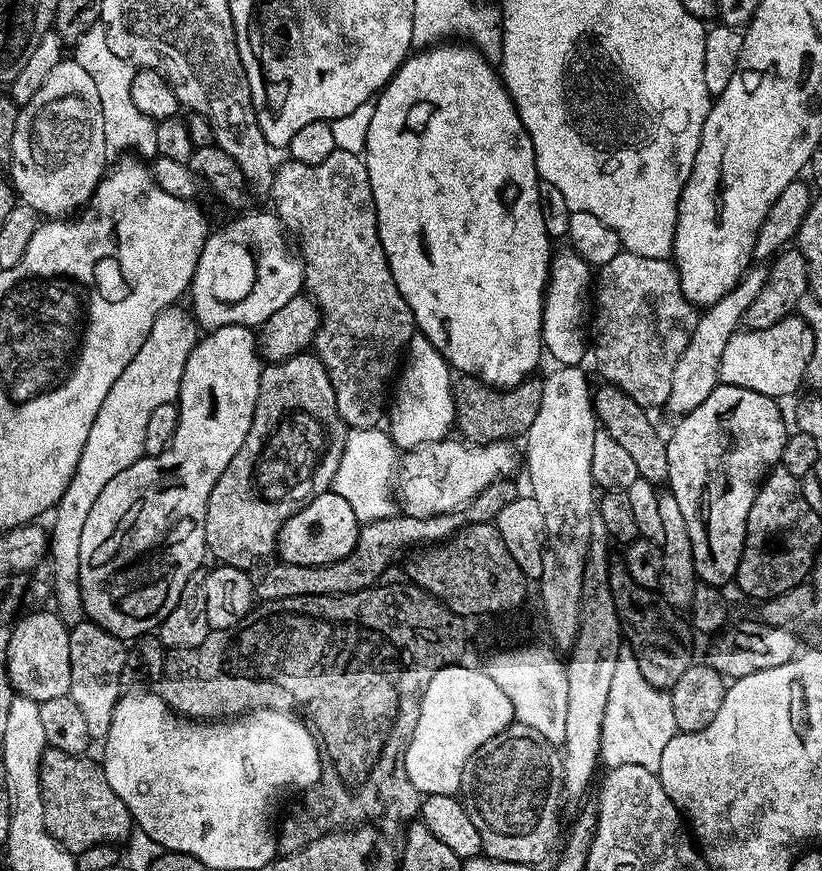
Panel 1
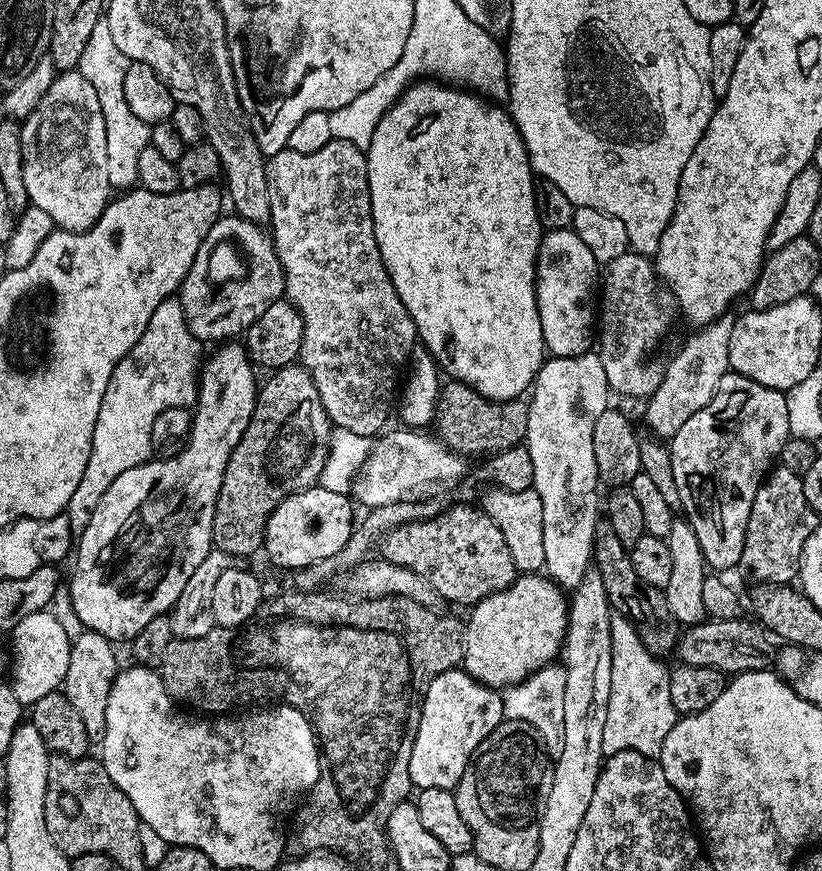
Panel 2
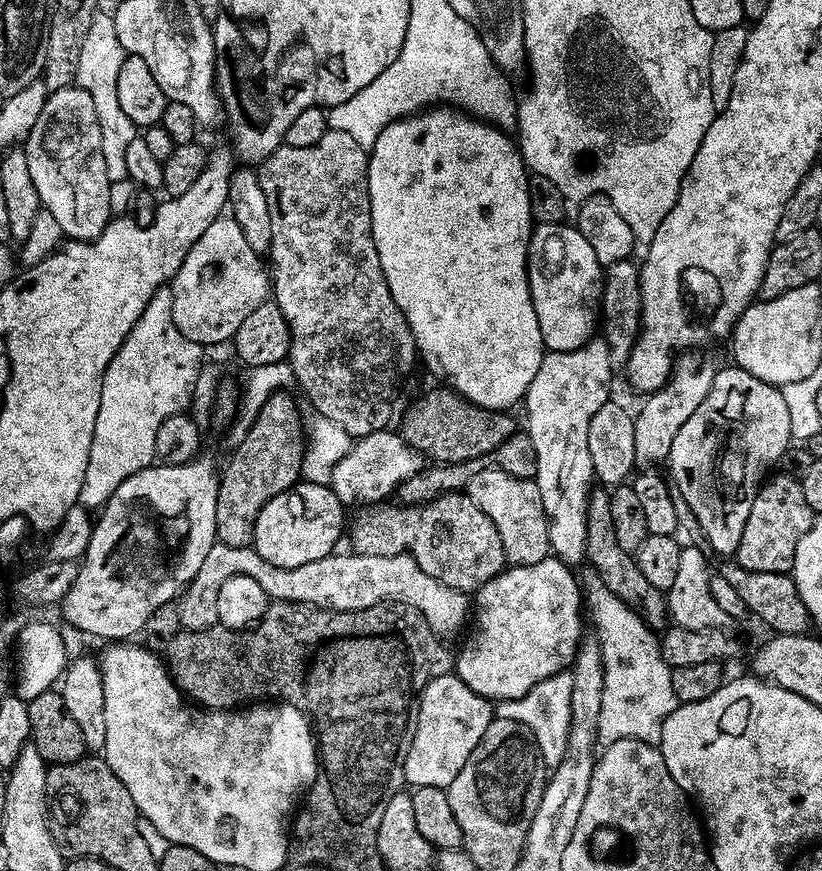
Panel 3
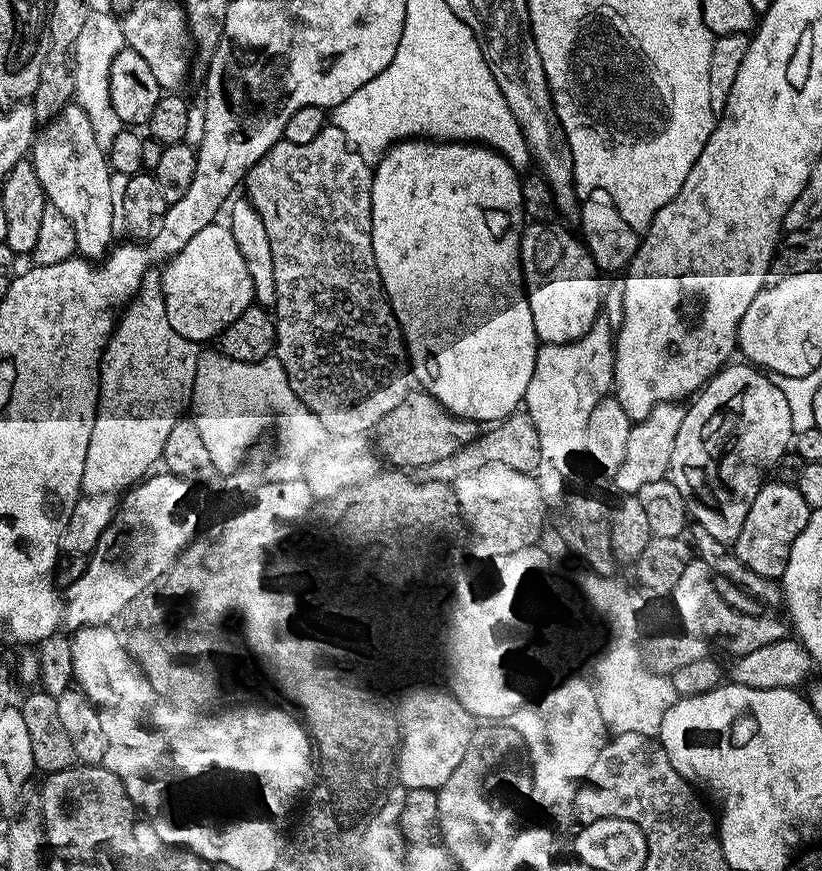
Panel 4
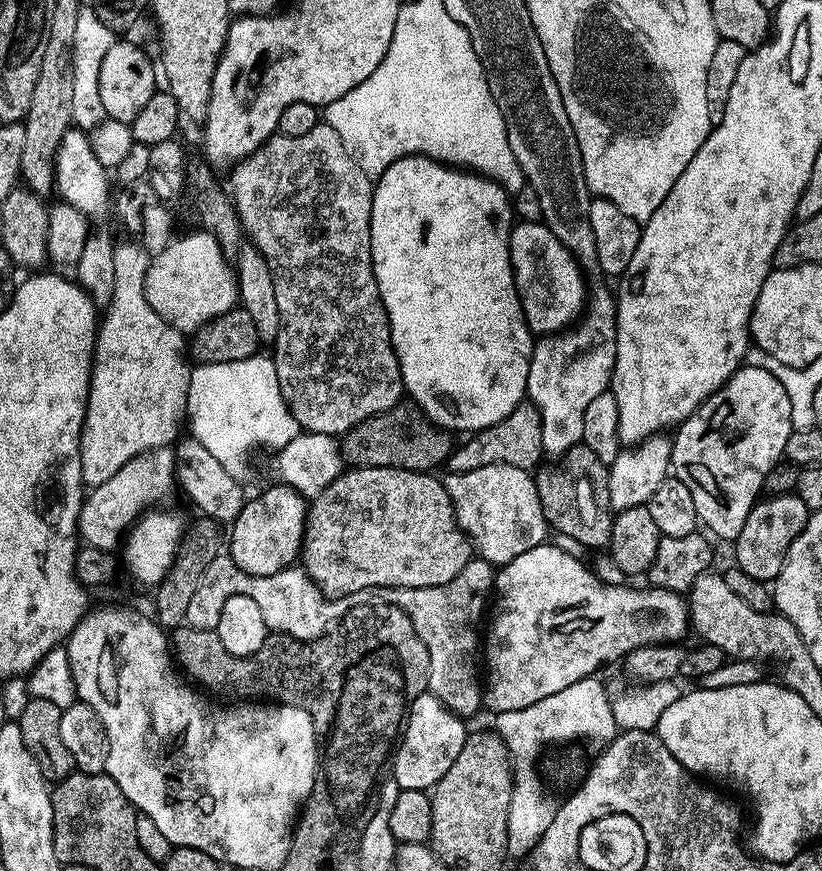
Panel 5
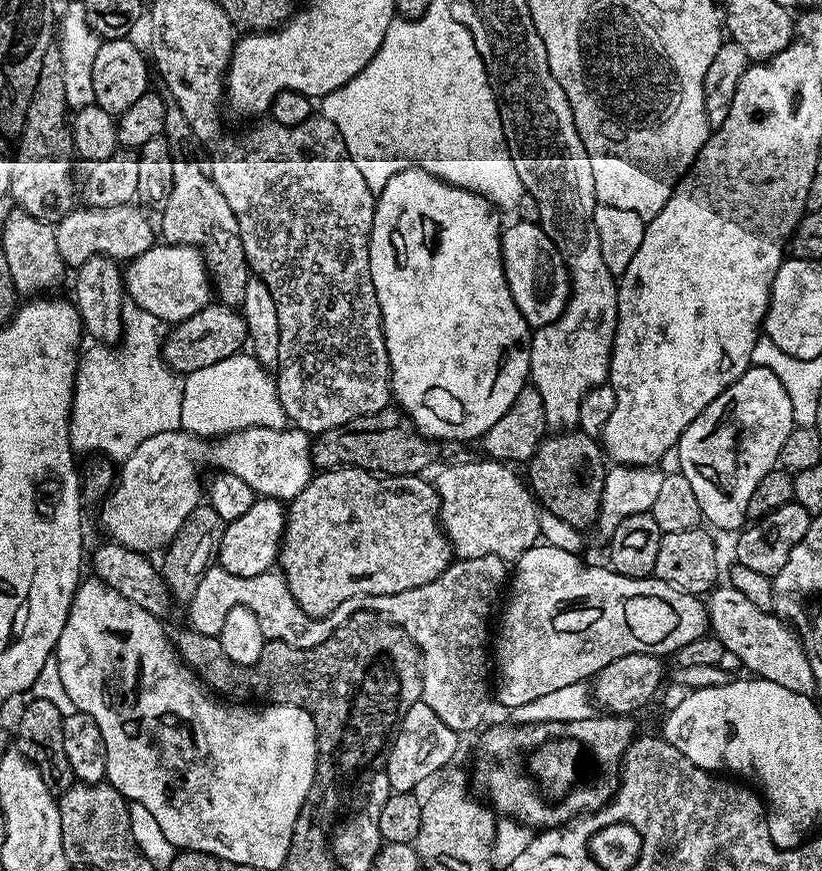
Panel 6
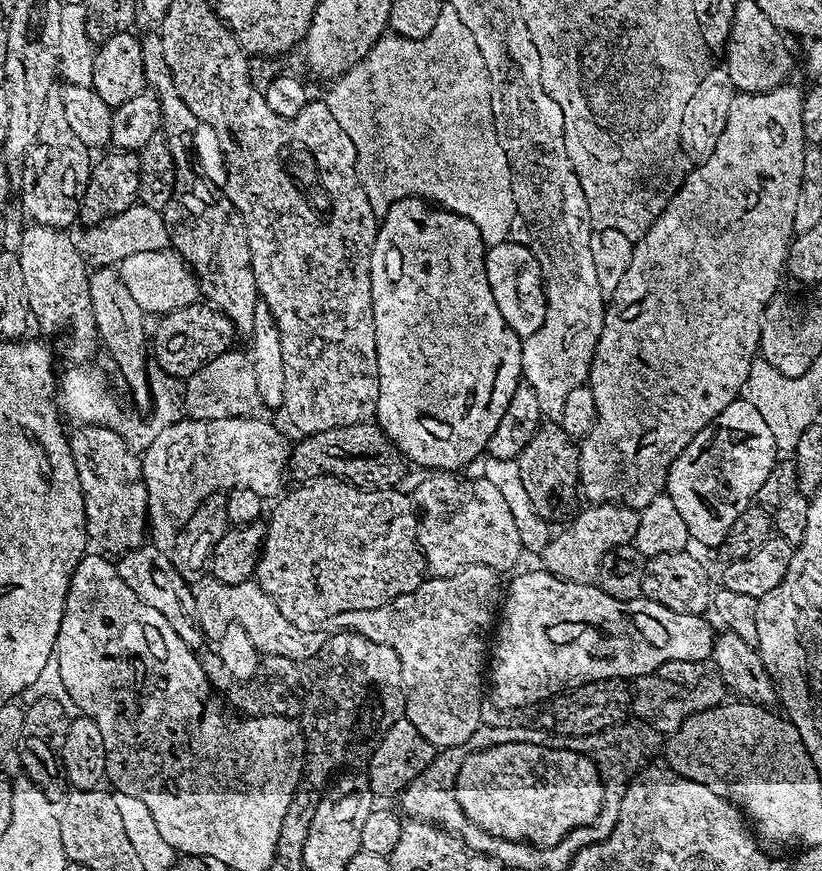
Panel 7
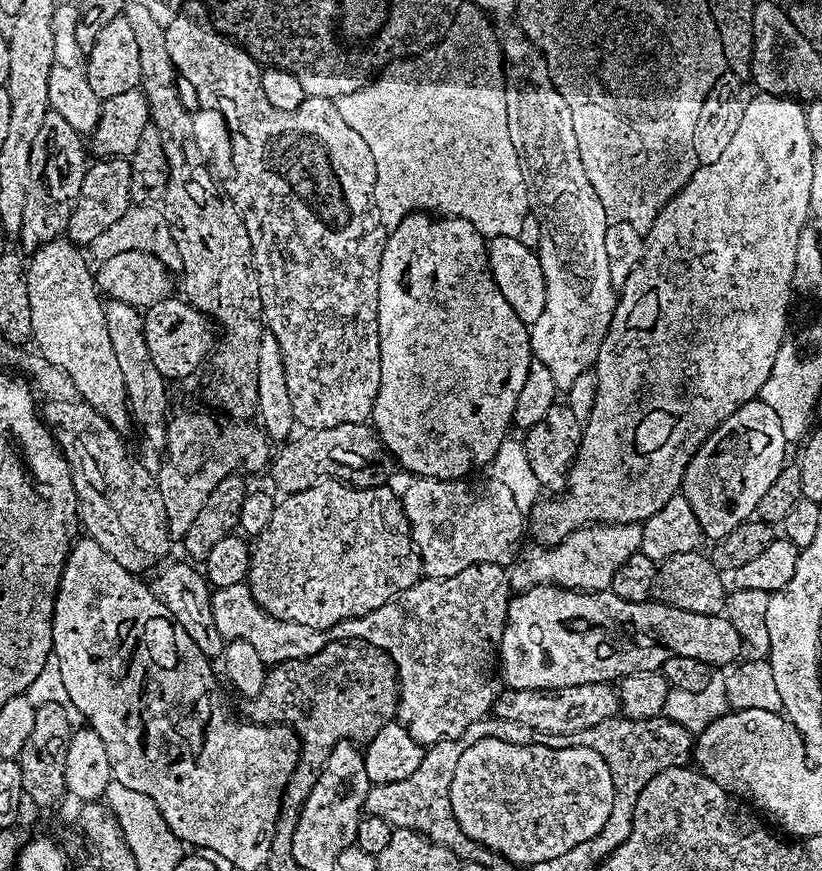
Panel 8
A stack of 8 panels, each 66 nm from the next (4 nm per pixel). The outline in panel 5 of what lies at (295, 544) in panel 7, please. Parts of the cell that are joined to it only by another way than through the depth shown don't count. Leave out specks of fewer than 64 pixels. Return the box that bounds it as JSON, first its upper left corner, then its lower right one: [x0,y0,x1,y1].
[302,466,474,598]

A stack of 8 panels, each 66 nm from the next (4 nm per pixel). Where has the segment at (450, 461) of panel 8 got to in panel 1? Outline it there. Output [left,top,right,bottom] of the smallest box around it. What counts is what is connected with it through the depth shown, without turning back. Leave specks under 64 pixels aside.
[362,42,554,388]

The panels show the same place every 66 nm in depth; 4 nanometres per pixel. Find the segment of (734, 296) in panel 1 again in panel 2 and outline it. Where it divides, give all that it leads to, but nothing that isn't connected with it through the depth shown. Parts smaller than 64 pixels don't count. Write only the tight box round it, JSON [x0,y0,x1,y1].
[644,314,736,442]

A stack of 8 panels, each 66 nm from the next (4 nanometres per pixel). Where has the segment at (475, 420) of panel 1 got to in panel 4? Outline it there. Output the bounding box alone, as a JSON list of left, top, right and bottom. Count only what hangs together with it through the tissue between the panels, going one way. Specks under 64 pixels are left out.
[374,390,482,470]

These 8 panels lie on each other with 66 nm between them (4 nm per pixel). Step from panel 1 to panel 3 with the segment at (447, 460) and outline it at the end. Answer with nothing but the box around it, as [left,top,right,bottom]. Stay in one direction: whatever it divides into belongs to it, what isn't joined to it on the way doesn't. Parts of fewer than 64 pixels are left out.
[330,429,425,506]

